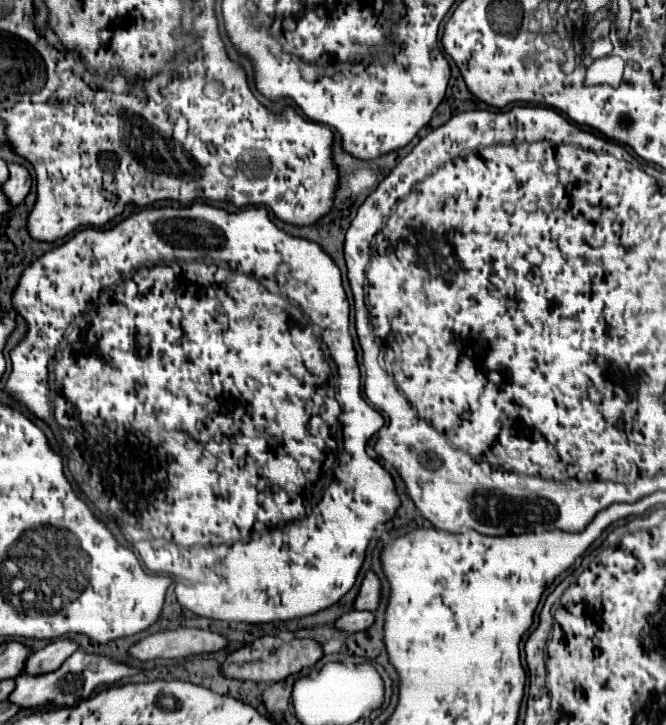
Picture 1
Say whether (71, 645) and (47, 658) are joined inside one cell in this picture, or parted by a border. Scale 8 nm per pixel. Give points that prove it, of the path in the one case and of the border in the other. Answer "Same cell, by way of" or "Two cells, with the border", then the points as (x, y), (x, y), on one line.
Same cell, by way of (59, 654)

